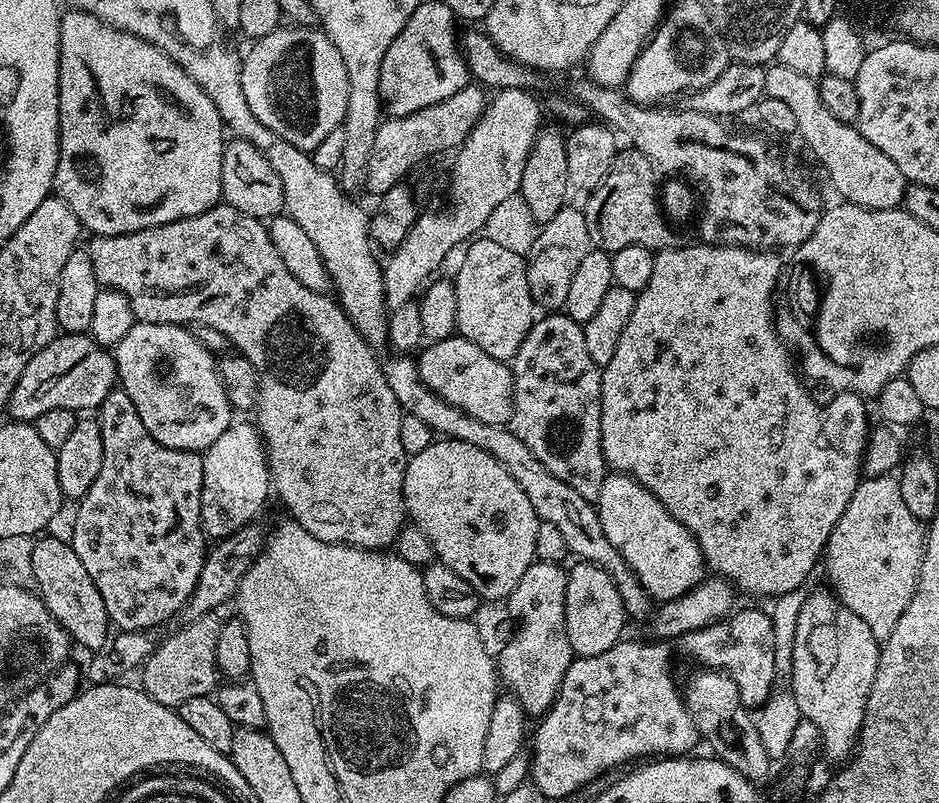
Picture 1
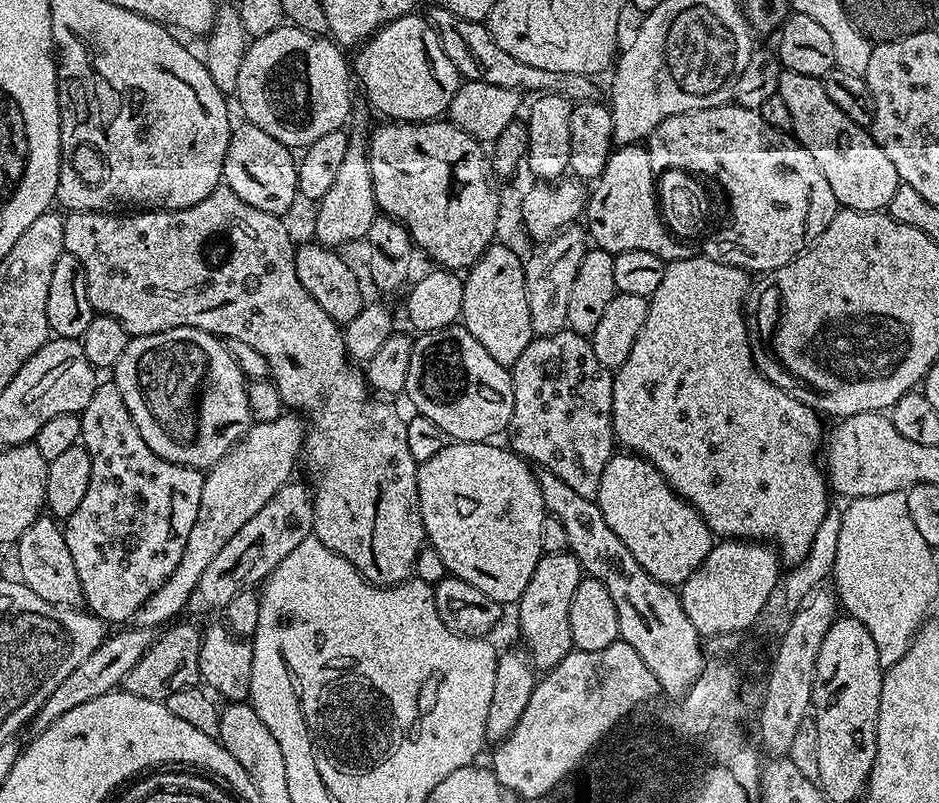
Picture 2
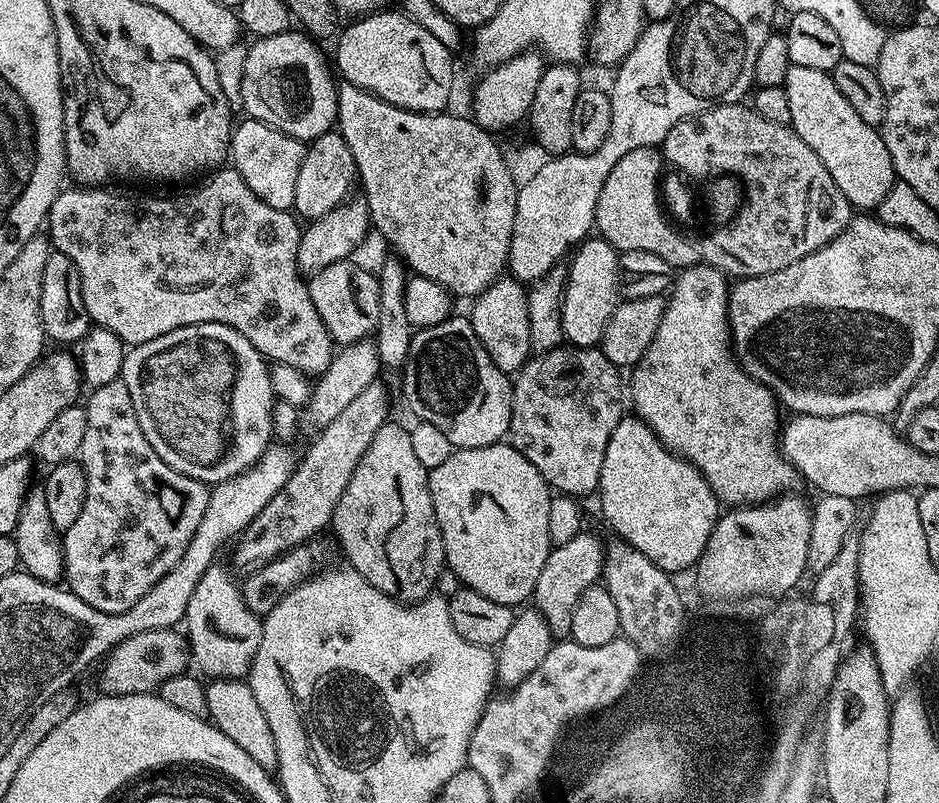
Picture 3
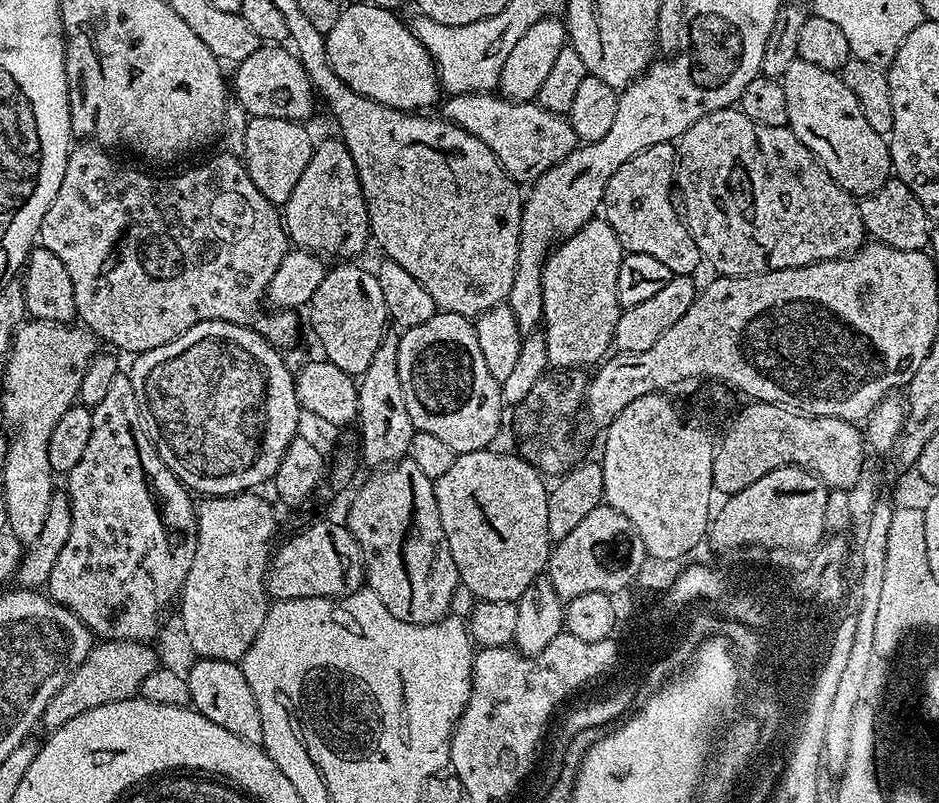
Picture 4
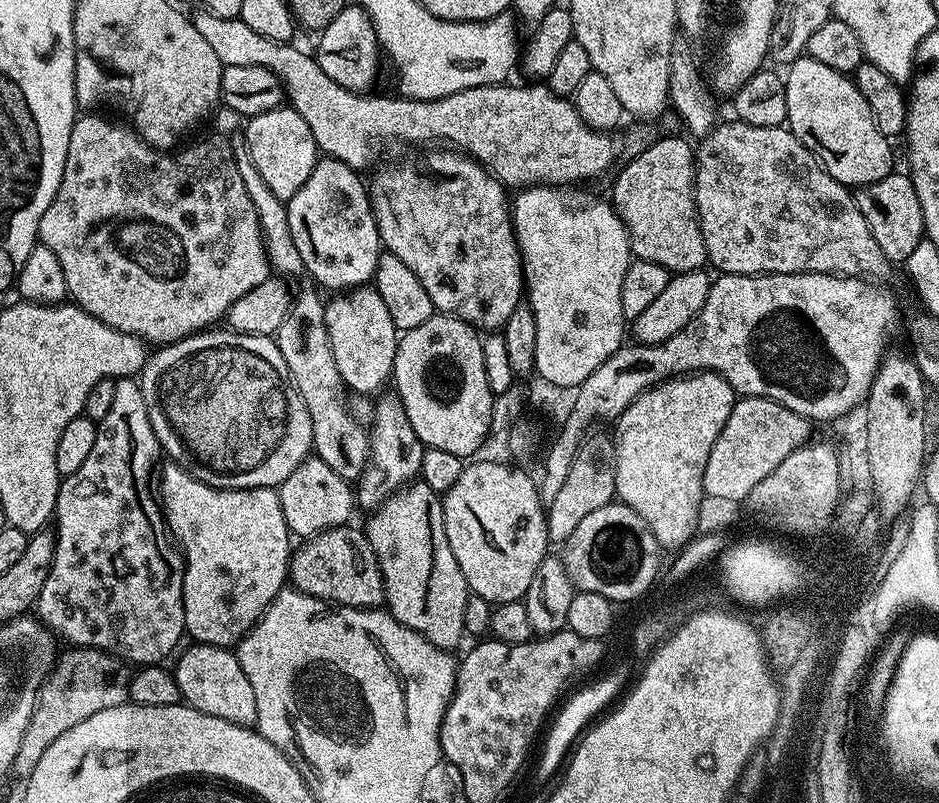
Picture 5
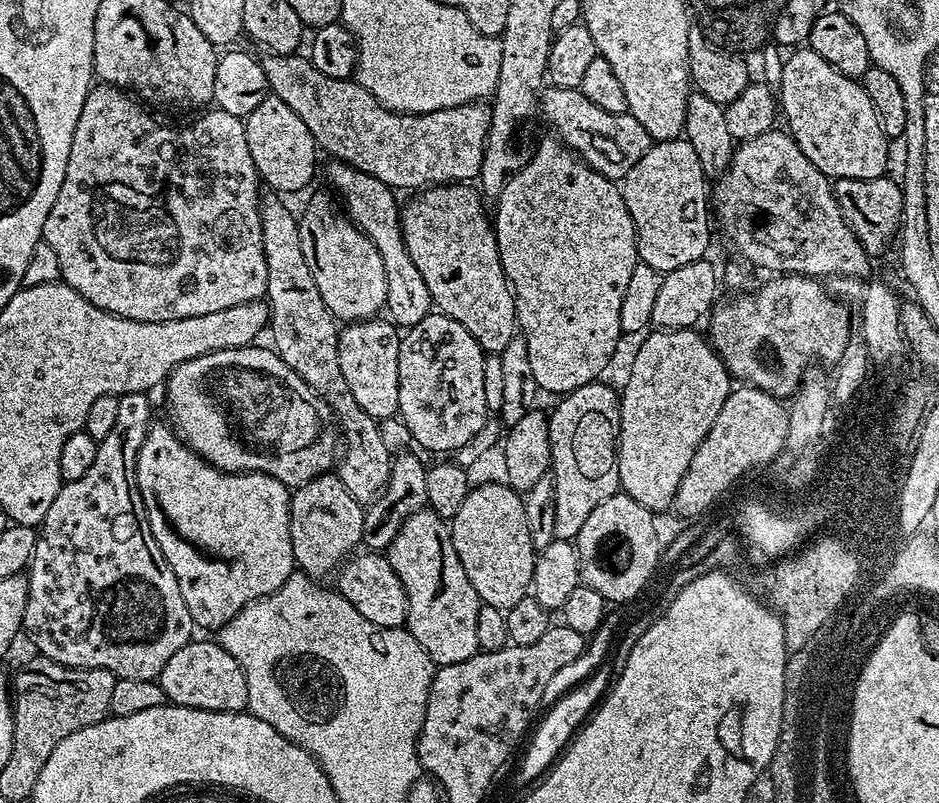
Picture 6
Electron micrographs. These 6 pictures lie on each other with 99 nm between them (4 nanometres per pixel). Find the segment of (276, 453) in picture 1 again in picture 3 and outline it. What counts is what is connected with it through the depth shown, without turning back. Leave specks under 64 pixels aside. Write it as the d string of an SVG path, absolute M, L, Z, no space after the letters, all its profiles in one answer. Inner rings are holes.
M221 166L211 174L205 175L197 188L189 192L180 192L177 196L131 196L128 192L111 192L108 186L71 186L65 187L54 198L48 211L46 221L46 235L51 247L58 252L64 252L74 266L78 266L78 278L82 282L82 302L86 302L88 319L97 328L104 328L113 332L126 346L145 344L154 338L162 338L162 334L170 334L179 328L194 326L195 324L225 324L238 334L242 334L262 353L265 360L273 365L285 364L307 374L309 377L319 377L328 368L334 355L334 341L329 336L318 312L314 310L314 302L308 293L305 281L298 275L296 255L300 241L301 225L291 211L274 210L274 206L266 206L242 182L242 174L238 174L231 166ZM385 427L362 454L346 490L342 490L342 498L338 498L330 525L330 532L336 535L345 558L352 563L349 564L351 571L390 599L409 606L433 595L440 573L446 568L442 534L428 489L428 474L429 469L418 462L414 449L410 447L410 431Z

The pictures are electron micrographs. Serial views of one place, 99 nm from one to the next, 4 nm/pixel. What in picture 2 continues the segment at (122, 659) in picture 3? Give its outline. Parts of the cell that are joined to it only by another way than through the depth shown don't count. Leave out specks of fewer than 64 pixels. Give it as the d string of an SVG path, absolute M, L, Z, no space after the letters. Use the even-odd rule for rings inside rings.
M173 623L165 627L156 637L156 641L138 658L134 670L126 674L122 685L123 691L138 698L164 701L174 690L186 690L197 687L200 680L200 638L201 629L192 624Z

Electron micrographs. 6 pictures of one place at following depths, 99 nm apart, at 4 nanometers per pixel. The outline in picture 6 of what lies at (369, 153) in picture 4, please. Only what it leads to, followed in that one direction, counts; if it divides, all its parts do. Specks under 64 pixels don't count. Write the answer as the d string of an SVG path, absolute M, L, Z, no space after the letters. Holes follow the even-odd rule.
M453 182L450 184L437 183L435 186L425 187L423 190L417 191L416 196L408 205L404 204L400 209L400 229L402 230L402 238L406 242L406 250L410 252L410 258L414 258L414 266L418 266L418 274L422 274L422 279L426 281L426 287L430 289L433 305L443 315L454 318L462 326L466 326L466 330L472 335L485 353L498 354L506 346L506 342L510 342L510 338L517 335L518 325L516 322L516 295L512 293L512 285L508 282L508 275L504 273L504 267L500 261L500 251L498 250L498 242L496 241L496 230L493 221L484 213L485 197L482 195L479 187L473 186L468 182Z

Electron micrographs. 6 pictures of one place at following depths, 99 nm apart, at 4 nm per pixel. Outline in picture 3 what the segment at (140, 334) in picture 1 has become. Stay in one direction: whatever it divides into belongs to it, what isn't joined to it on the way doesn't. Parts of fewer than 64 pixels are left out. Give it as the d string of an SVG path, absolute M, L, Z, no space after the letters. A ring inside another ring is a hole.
M195 324L174 330L170 334L162 334L162 338L154 338L145 344L137 344L127 349L124 357L124 371L122 379L126 382L126 390L130 390L130 402L134 402L134 414L138 418L138 426L142 426L142 434L150 446L174 470L184 476L209 486L227 484L242 475L242 473L260 460L260 455L267 452L273 443L272 414L274 411L274 389L272 387L272 374L269 361L265 360L262 353L251 344L238 330L225 324Z

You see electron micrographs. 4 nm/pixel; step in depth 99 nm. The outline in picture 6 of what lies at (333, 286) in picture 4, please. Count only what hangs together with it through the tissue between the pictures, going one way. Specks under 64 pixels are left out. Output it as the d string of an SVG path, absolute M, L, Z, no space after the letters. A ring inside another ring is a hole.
M380 319L354 320L345 323L338 332L338 362L342 366L342 378L346 378L346 386L350 386L350 394L354 394L358 406L378 422L397 415L400 410L398 350L402 339L391 319Z

